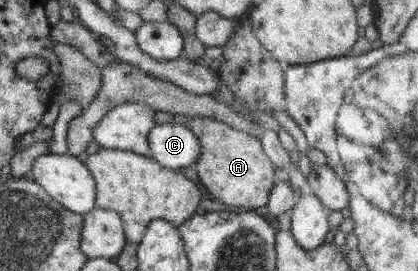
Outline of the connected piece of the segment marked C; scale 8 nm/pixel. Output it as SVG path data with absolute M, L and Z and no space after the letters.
M186 124L155 125L148 134L151 156L161 165L180 170L190 167L200 155L199 139Z

